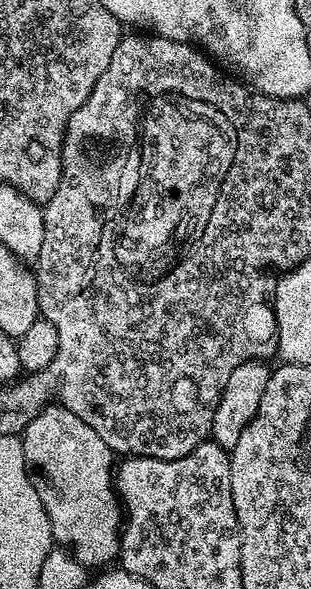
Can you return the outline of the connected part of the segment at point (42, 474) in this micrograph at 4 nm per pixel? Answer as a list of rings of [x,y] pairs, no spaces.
[[[55,402],[45,406],[38,414],[38,418],[34,418],[34,422],[30,422],[30,426],[26,426],[22,439],[24,441],[24,461],[28,464],[28,475],[31,476],[34,490],[38,490],[38,498],[42,498],[42,506],[50,518],[53,541],[57,545],[71,550],[76,559],[89,570],[100,570],[111,565],[108,563],[111,560],[115,561],[120,555],[120,534],[122,531],[122,501],[114,487],[114,460],[112,464],[114,453],[112,449],[106,446],[106,442],[102,442],[102,438],[98,438],[98,434],[94,434],[94,430],[90,430],[90,426],[86,426],[86,422],[82,422],[82,418],[78,418],[78,414],[70,414],[70,410],[61,408]]]

